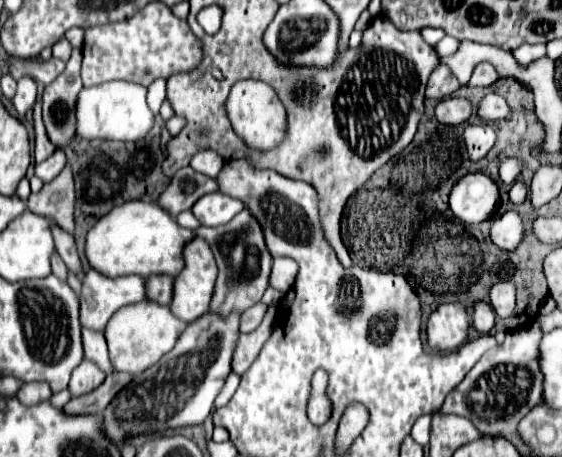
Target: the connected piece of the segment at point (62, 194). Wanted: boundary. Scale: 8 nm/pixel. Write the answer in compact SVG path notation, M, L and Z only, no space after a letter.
M71 163L51 181L45 183L39 193L31 193L29 211L53 219L63 231L75 233L75 183Z

